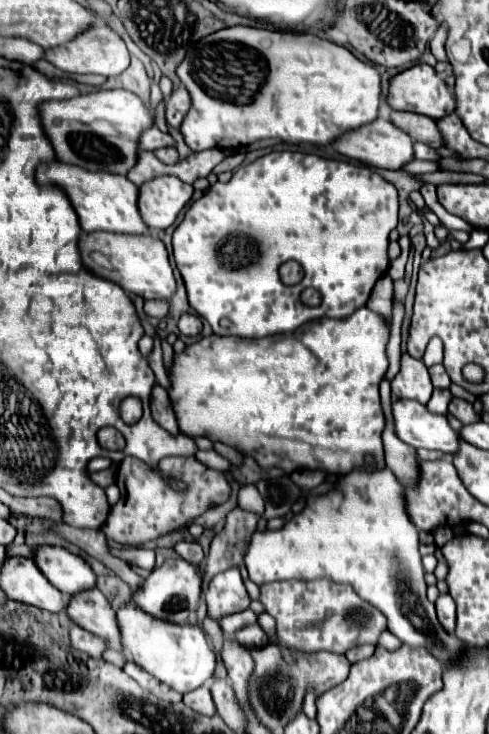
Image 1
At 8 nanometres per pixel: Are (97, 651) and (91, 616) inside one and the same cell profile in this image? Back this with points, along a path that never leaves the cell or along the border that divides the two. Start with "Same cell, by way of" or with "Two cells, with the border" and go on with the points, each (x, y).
Two cells, with the border (73, 623), (90, 631), (93, 635), (104, 637), (109, 644), (109, 648)

